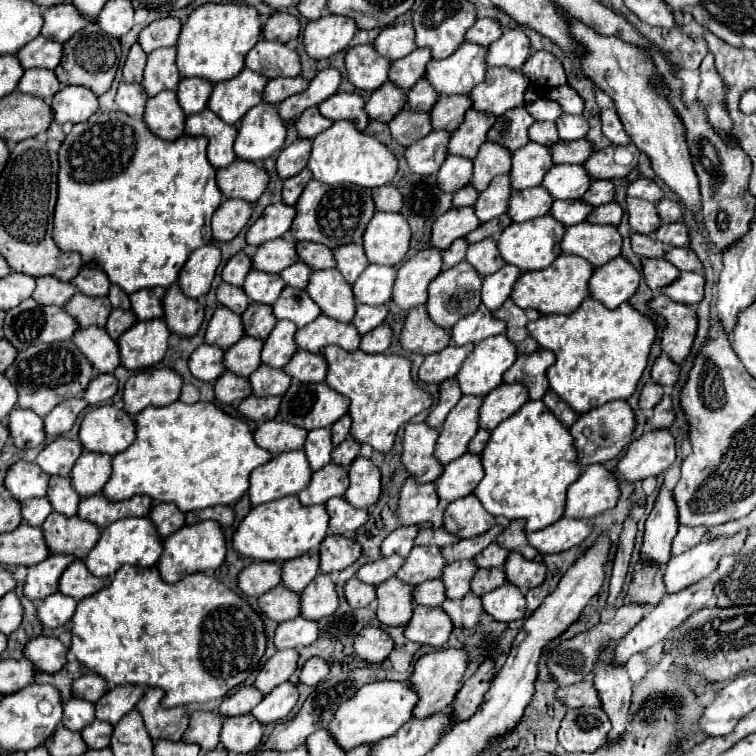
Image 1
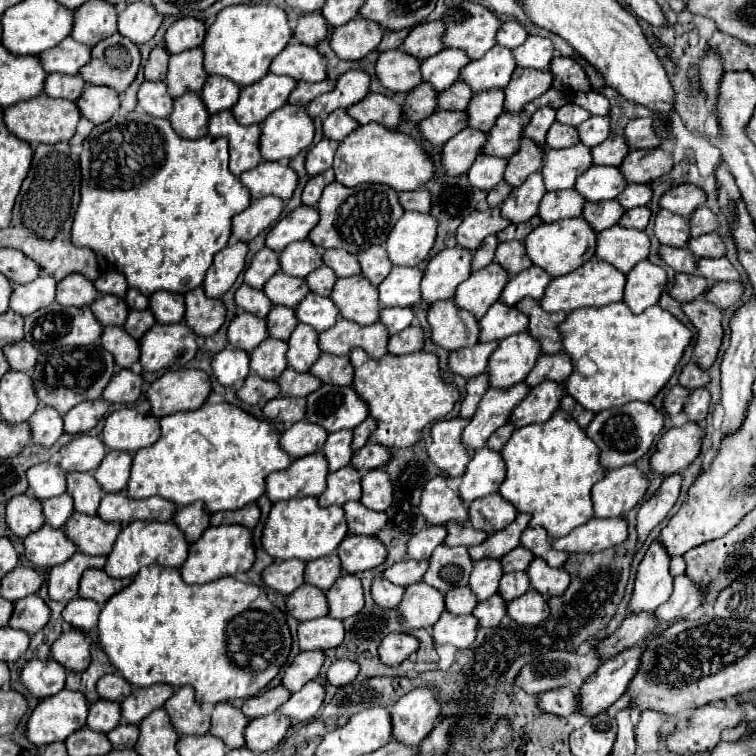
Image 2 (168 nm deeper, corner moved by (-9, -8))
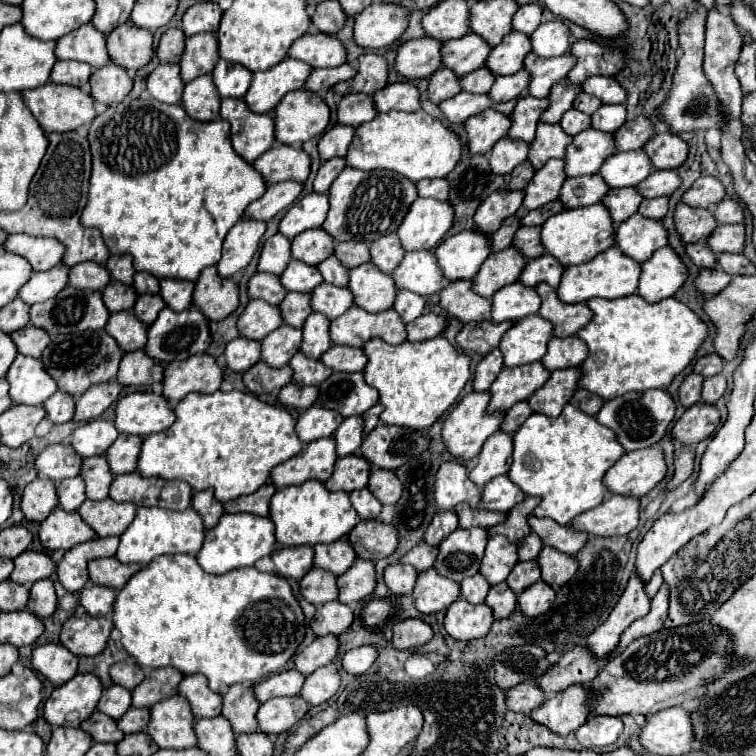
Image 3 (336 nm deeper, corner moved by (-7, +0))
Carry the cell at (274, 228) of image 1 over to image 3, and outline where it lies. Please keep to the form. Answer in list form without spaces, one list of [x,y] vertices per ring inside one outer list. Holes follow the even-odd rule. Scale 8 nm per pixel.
[[[308,194],[300,198],[280,220],[278,232],[284,234],[286,238],[294,238],[296,234],[310,230],[310,228],[320,228],[322,222],[326,220],[328,212],[328,196],[326,194]]]

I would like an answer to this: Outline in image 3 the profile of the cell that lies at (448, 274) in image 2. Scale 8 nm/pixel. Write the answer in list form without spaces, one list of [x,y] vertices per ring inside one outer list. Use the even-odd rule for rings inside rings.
[[[464,230],[442,240],[434,254],[448,282],[472,278],[490,254],[490,238],[486,238],[482,232]]]

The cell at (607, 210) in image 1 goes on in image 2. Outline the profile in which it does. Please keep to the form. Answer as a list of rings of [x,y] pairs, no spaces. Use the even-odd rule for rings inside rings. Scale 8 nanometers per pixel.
[[[642,206],[642,208],[632,208],[632,210],[628,210],[628,212],[622,216],[620,226],[644,230],[644,228],[648,226],[648,222],[650,222],[650,216],[652,216],[652,212],[650,212],[650,208],[646,208],[646,206]]]

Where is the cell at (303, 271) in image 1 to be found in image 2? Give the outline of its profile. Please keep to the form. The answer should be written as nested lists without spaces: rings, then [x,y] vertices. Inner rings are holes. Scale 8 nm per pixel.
[[[320,266],[318,270],[314,270],[314,272],[310,272],[310,274],[306,276],[306,282],[308,282],[310,290],[312,290],[314,294],[320,294],[320,296],[330,296],[336,280],[338,280],[338,278],[336,278],[334,270],[328,268],[328,266]]]

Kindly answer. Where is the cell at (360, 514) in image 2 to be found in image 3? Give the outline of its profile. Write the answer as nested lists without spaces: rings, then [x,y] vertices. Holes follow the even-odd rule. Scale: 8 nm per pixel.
[[[366,488],[350,492],[350,502],[362,520],[376,520],[382,510],[382,504]]]

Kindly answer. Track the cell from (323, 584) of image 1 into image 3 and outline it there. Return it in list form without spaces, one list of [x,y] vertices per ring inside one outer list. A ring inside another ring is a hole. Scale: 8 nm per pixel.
[[[356,560],[348,572],[338,576],[338,602],[356,604],[372,594],[376,586],[374,562]]]

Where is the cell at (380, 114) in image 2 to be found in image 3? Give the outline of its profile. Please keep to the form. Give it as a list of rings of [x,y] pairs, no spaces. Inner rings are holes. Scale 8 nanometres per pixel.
[[[394,82],[384,86],[382,90],[372,94],[378,112],[402,110],[402,112],[416,112],[420,110],[420,94],[408,82]]]

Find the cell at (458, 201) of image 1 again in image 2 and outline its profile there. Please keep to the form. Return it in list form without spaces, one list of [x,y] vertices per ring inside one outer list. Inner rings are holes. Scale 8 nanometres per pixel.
[[[500,182],[494,190],[488,192],[488,198],[486,200],[488,200],[490,206],[500,206],[508,198],[510,192],[512,192],[512,186],[508,182]]]

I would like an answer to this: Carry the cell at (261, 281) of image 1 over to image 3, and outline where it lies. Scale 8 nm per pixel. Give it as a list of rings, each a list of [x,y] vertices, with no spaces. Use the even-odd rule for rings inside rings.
[[[290,260],[286,270],[280,274],[280,282],[286,290],[308,294],[322,282],[322,276],[316,266],[308,266],[300,260]],[[310,286],[314,286],[314,288],[310,288]]]

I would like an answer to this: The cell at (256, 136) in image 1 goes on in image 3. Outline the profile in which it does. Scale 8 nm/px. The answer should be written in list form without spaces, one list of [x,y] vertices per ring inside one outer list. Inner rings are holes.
[[[306,90],[288,92],[274,108],[274,138],[280,144],[296,144],[320,136],[330,120],[330,108],[322,98]]]

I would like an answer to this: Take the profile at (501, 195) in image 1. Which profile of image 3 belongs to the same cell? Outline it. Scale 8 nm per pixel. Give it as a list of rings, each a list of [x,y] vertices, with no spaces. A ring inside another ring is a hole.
[[[548,160],[540,170],[536,170],[536,174],[532,176],[532,182],[528,182],[528,186],[524,188],[522,206],[526,210],[536,210],[556,200],[564,180],[566,180],[564,160]]]

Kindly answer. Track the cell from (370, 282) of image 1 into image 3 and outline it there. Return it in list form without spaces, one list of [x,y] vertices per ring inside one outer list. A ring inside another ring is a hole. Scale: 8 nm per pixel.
[[[406,252],[400,266],[392,272],[398,290],[410,290],[420,296],[430,296],[446,286],[434,252]]]

